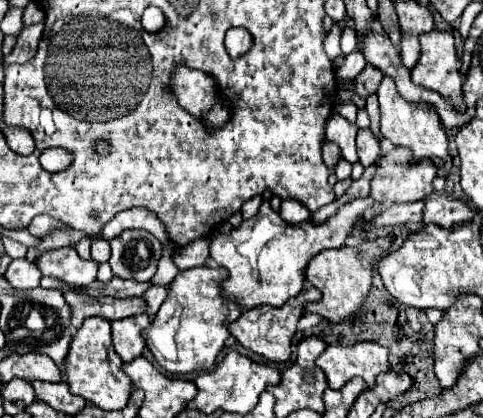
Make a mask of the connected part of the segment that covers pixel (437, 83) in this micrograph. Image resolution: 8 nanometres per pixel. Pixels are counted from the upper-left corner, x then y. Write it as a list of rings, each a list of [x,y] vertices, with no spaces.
[[[430,31],[426,35],[420,35],[420,45],[422,45],[422,53],[420,59],[416,63],[416,67],[412,69],[412,81],[420,87],[438,91],[442,97],[448,97],[452,101],[452,105],[456,107],[456,111],[464,111],[466,103],[464,103],[464,93],[462,93],[462,77],[458,73],[458,57],[456,57],[456,47],[454,47],[454,37],[452,31]]]

